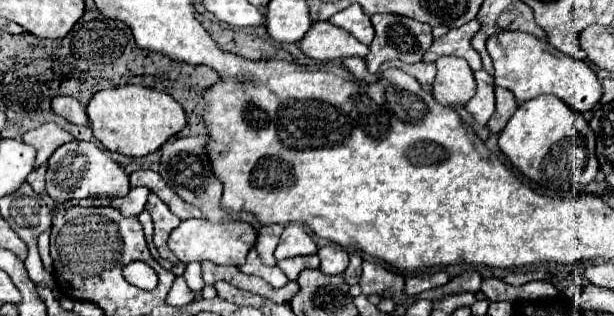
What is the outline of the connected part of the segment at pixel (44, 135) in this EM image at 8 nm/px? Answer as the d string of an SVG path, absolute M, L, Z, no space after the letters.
M52 121L52 123L44 123L44 125L38 127L38 129L32 129L32 131L24 133L22 139L24 139L24 143L32 145L32 147L38 151L38 155L36 155L36 165L40 167L42 163L48 161L48 157L50 157L60 145L72 141L74 135L68 133L66 129L62 129L60 125L56 125L56 123Z

